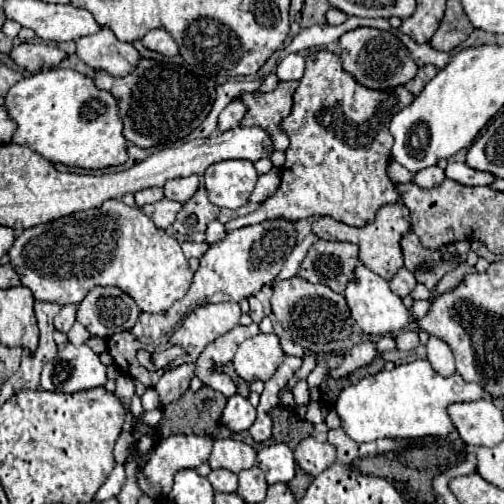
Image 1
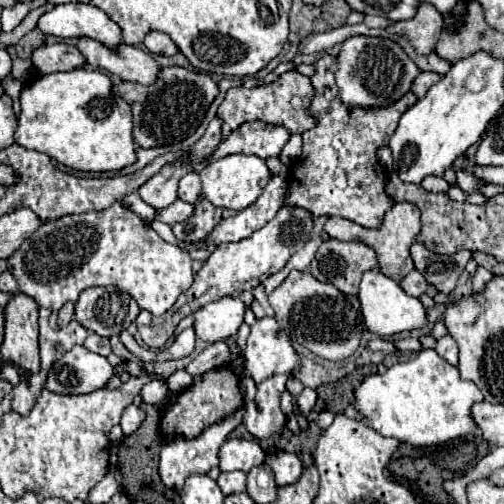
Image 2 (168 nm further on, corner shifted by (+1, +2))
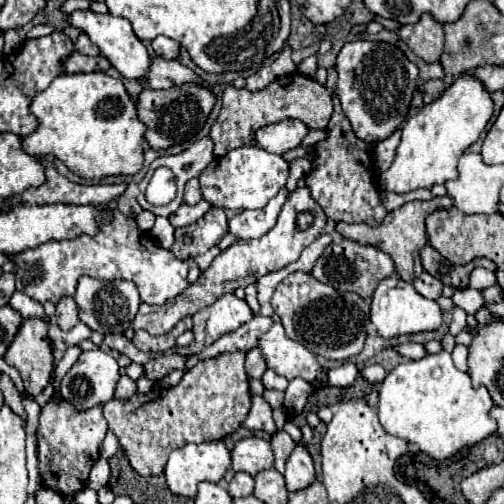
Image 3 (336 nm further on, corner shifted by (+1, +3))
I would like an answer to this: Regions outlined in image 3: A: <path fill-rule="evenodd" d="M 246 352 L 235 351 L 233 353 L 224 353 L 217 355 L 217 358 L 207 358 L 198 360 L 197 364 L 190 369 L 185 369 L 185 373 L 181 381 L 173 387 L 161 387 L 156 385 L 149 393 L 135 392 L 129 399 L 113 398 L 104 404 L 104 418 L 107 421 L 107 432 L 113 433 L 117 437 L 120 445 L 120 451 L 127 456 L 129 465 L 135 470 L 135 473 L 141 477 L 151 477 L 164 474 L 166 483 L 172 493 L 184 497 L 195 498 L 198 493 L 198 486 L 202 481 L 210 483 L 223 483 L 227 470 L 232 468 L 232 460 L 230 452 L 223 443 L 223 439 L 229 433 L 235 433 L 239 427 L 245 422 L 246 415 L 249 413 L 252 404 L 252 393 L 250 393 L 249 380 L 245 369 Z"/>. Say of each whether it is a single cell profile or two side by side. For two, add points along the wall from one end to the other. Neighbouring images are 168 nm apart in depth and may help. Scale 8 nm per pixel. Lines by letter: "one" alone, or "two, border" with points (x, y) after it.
A: two, border (222, 440), (198, 443), (187, 442), (175, 448), (167, 457), (163, 470), (164, 473)

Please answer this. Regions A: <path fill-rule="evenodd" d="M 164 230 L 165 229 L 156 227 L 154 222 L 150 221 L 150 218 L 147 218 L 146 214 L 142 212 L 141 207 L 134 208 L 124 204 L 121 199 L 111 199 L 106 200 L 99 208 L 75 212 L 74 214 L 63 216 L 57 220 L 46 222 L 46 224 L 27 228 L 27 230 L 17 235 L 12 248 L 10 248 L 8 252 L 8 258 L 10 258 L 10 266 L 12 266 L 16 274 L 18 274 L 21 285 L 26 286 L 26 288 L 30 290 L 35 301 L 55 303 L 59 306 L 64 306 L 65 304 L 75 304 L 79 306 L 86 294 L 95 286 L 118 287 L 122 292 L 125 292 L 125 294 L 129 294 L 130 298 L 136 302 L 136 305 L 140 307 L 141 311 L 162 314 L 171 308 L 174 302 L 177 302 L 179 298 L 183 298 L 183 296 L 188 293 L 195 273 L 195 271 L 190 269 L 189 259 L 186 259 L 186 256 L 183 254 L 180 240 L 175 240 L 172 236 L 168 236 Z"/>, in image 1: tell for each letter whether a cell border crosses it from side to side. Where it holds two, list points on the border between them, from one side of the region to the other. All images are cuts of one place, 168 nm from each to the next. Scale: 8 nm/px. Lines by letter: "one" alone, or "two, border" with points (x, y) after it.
A: one

